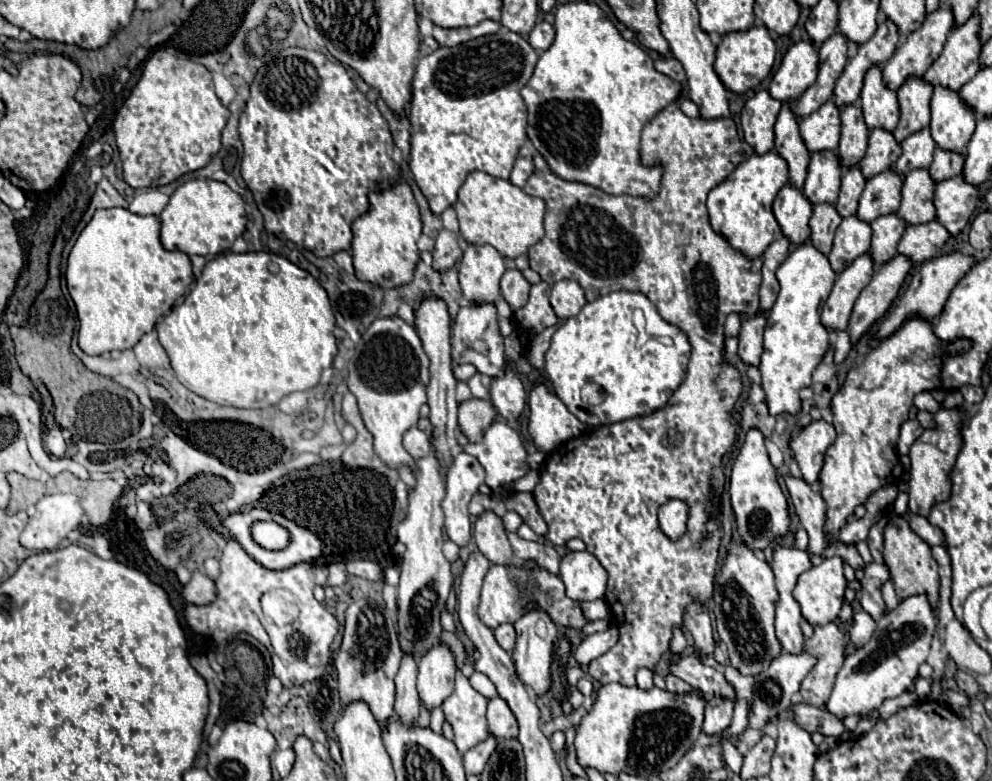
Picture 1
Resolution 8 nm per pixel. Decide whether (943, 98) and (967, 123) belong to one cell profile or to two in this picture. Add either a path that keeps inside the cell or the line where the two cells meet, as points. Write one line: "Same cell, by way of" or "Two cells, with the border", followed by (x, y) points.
Same cell, by way of (956, 113)

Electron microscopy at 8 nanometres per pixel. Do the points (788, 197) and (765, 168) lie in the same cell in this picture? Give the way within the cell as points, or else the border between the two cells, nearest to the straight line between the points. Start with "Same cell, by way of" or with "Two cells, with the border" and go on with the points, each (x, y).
Two cells, with the border (783, 236), (780, 225), (778, 225), (774, 217), (772, 207), (780, 189), (788, 184)

